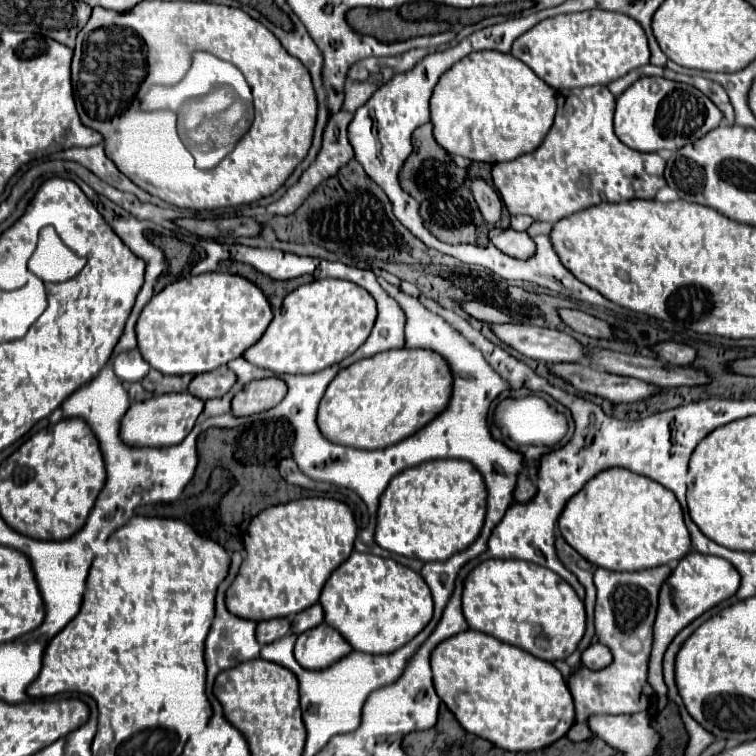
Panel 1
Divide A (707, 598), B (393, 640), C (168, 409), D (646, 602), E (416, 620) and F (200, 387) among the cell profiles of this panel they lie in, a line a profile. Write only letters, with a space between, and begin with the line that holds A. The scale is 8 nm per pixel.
A
B E
C
D
F

